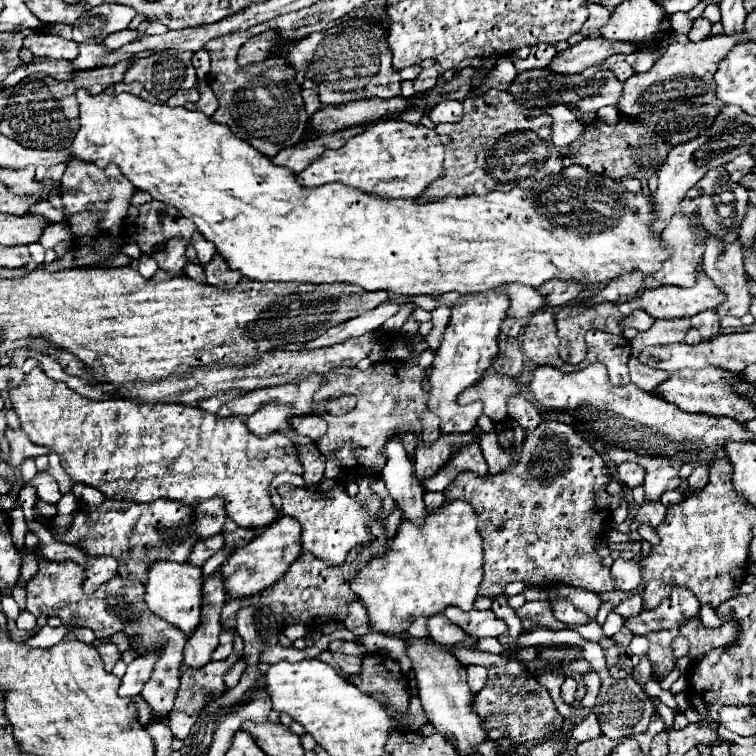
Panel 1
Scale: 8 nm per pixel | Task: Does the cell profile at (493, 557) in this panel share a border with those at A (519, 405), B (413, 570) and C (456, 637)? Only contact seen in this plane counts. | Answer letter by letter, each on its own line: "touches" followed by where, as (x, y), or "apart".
A: touches (535, 428)
B: touches (479, 536)
C: apart

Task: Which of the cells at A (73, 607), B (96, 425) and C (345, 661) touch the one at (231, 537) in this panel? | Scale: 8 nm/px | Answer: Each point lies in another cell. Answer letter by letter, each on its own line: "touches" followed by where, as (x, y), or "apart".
A: apart
B: touches (242, 526)
C: apart

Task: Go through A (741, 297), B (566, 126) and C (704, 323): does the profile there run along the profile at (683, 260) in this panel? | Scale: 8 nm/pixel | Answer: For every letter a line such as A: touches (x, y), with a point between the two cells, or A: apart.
A: touches (703, 253)
B: apart
C: apart

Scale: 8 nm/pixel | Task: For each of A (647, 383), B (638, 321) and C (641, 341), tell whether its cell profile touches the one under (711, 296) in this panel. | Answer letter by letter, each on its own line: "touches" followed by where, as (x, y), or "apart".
A: apart
B: touches (647, 313)
C: touches (672, 318)

